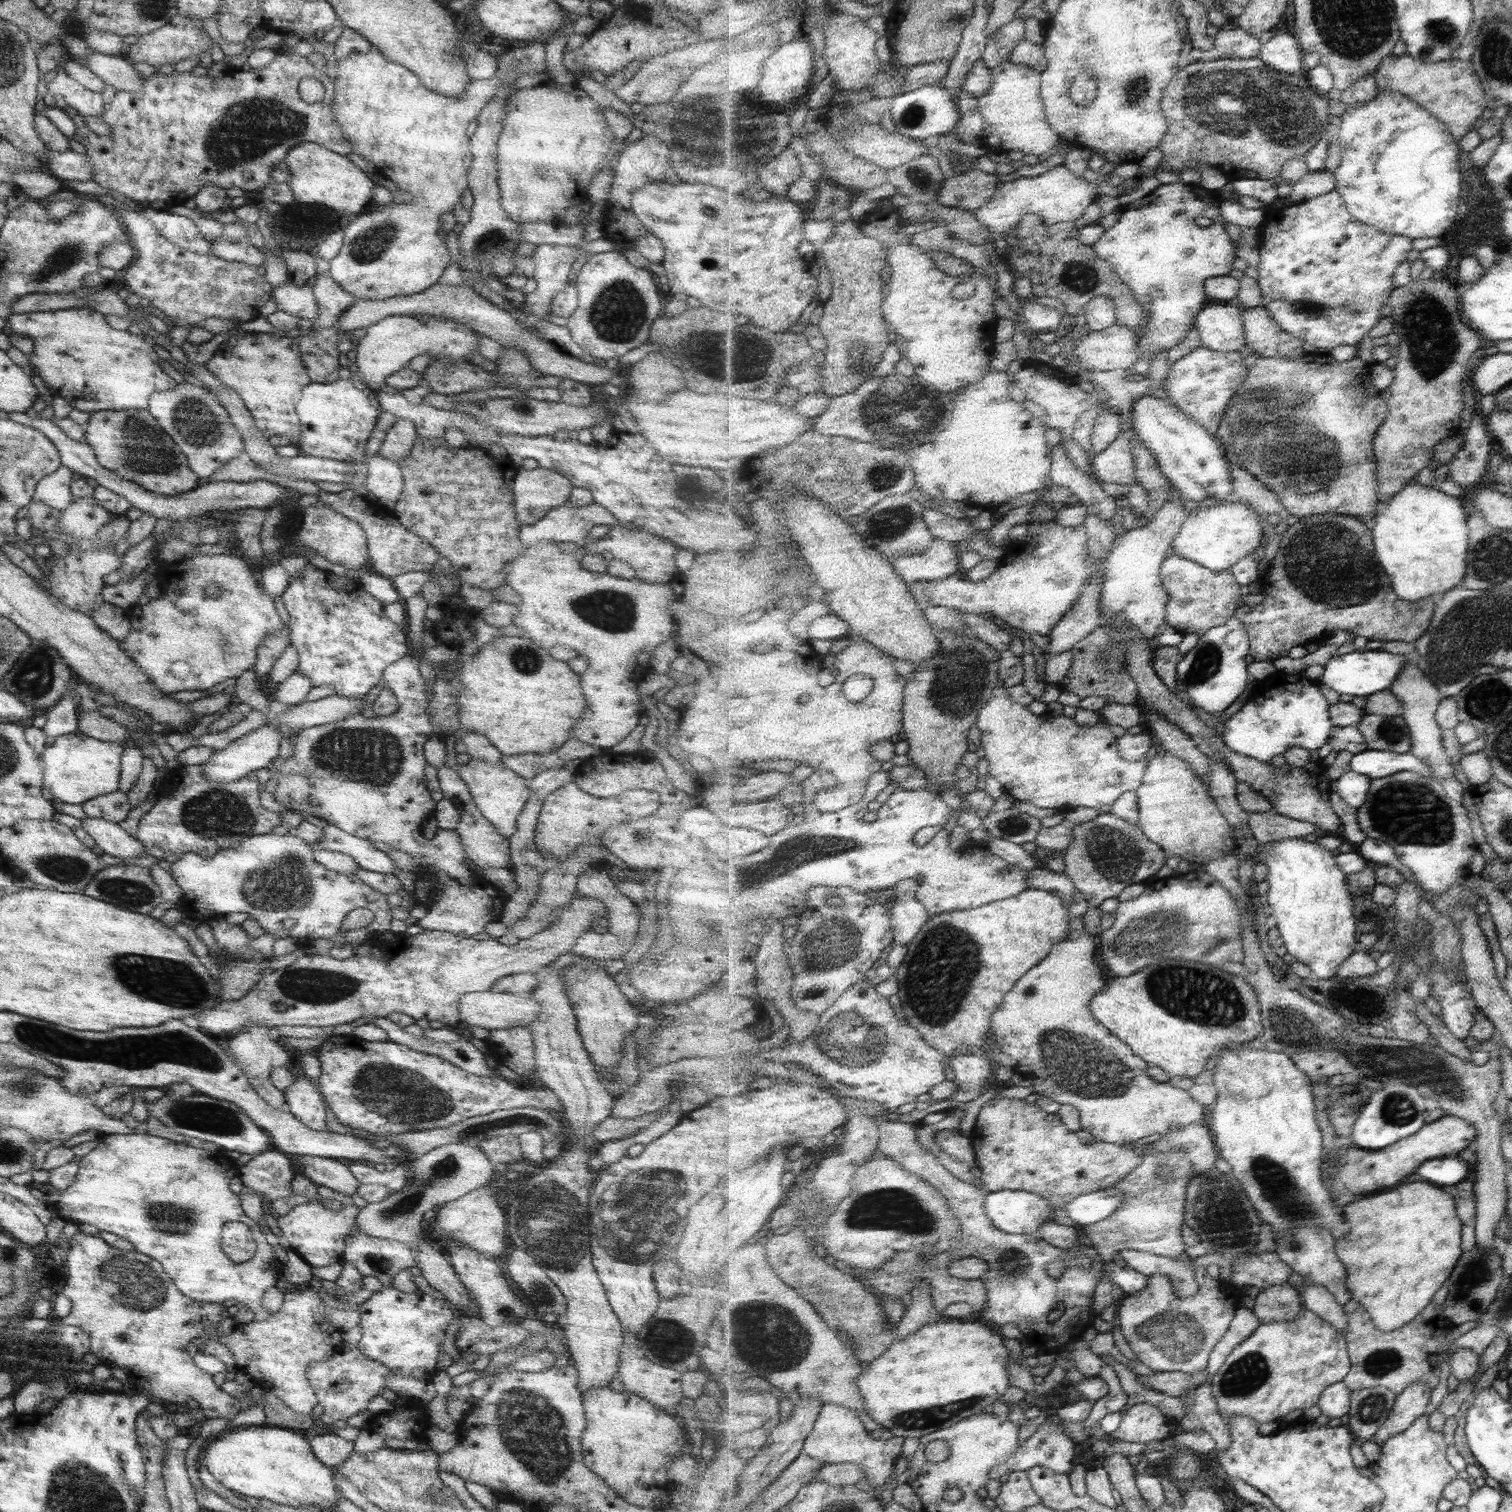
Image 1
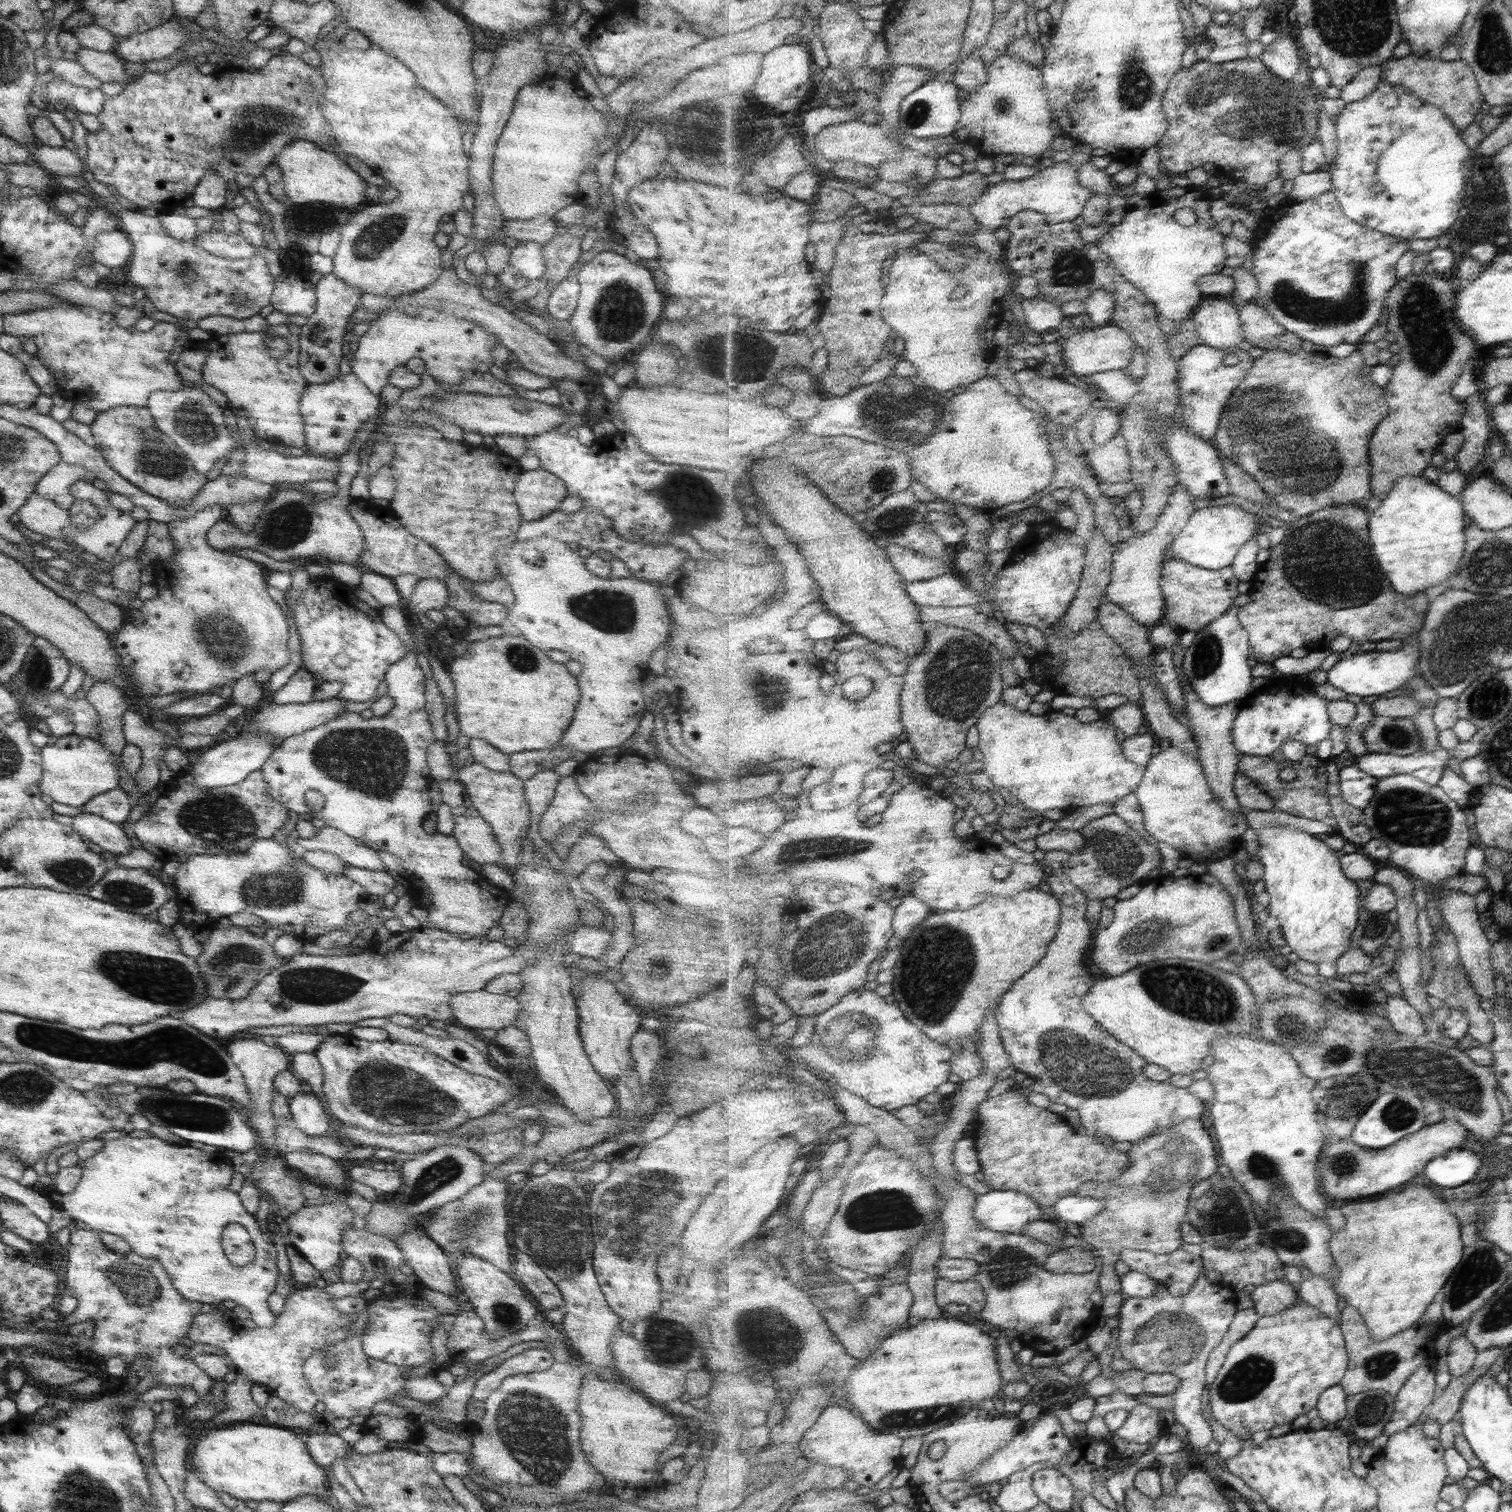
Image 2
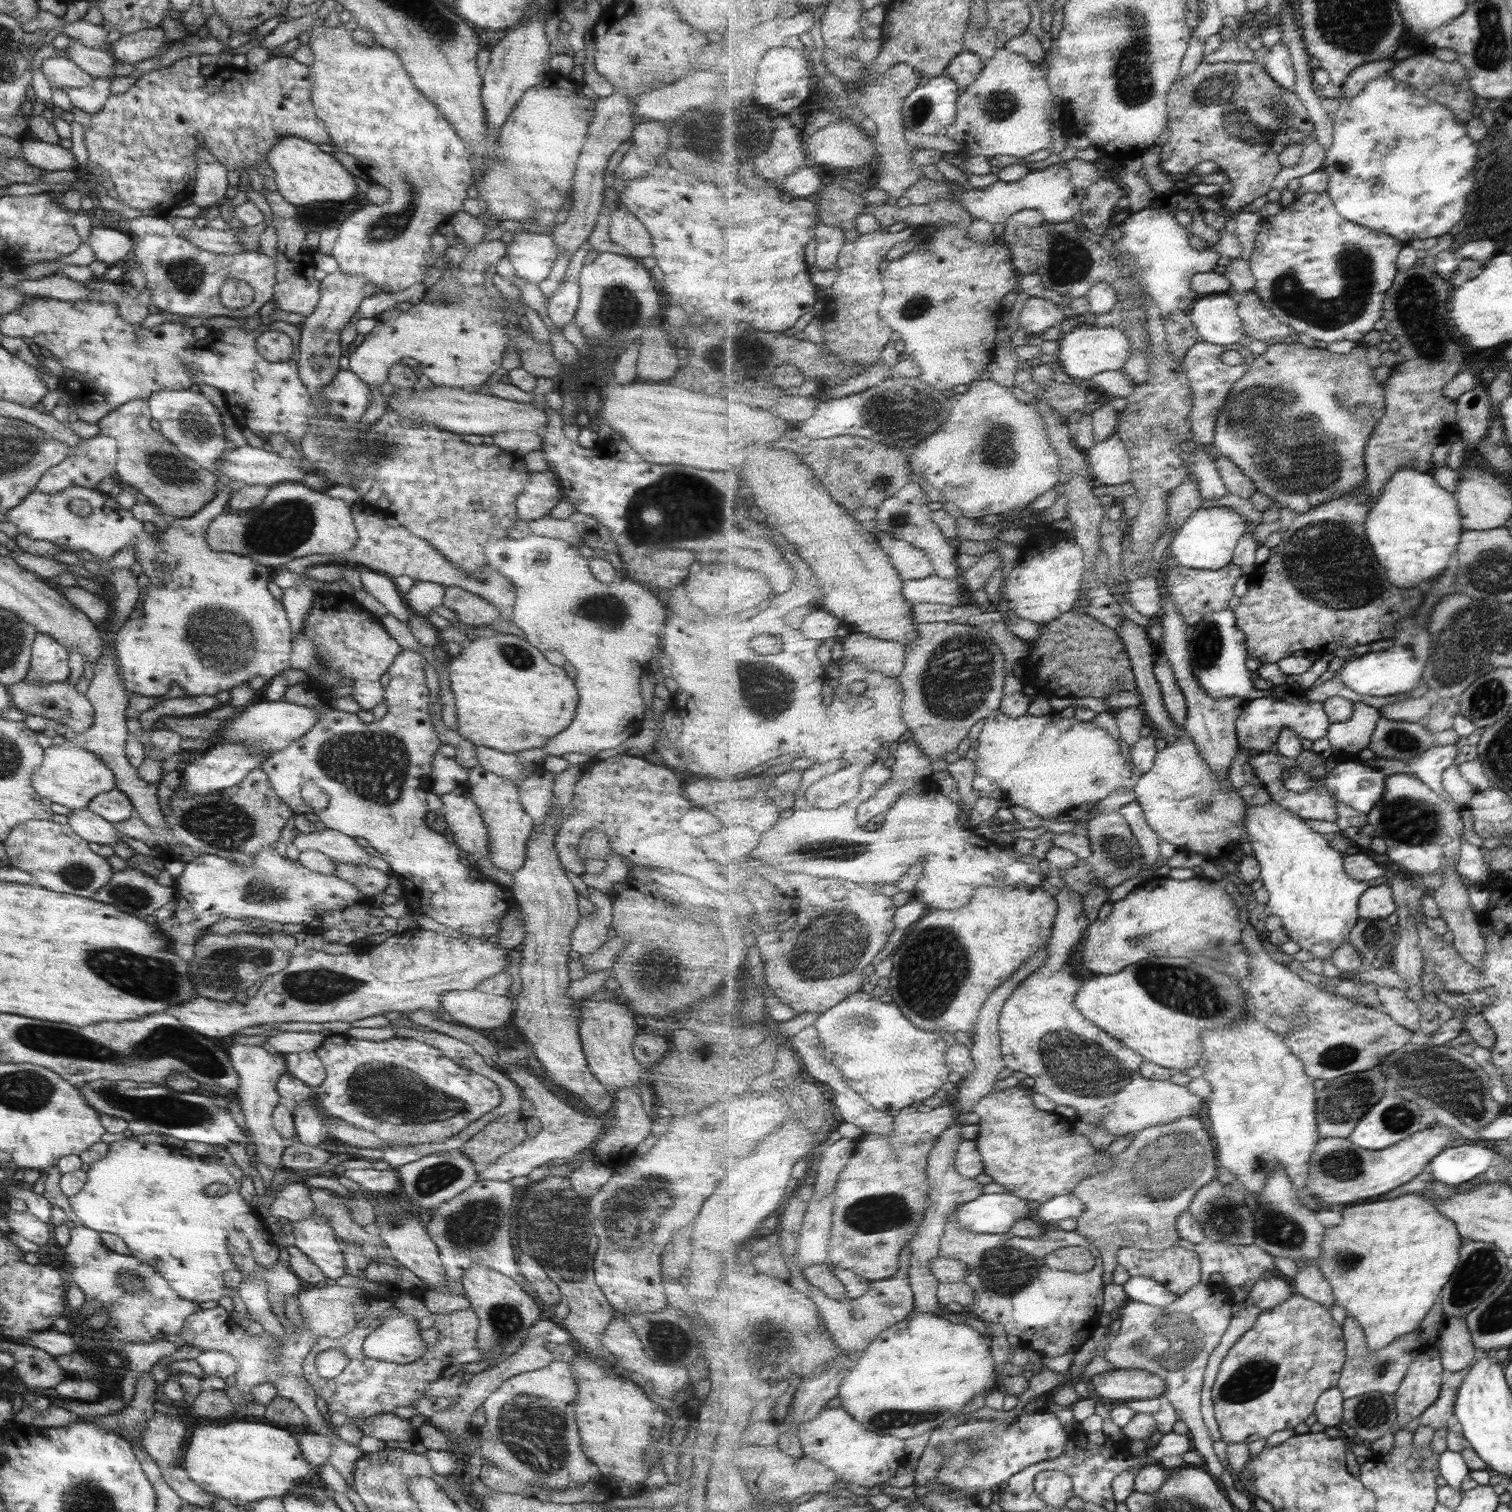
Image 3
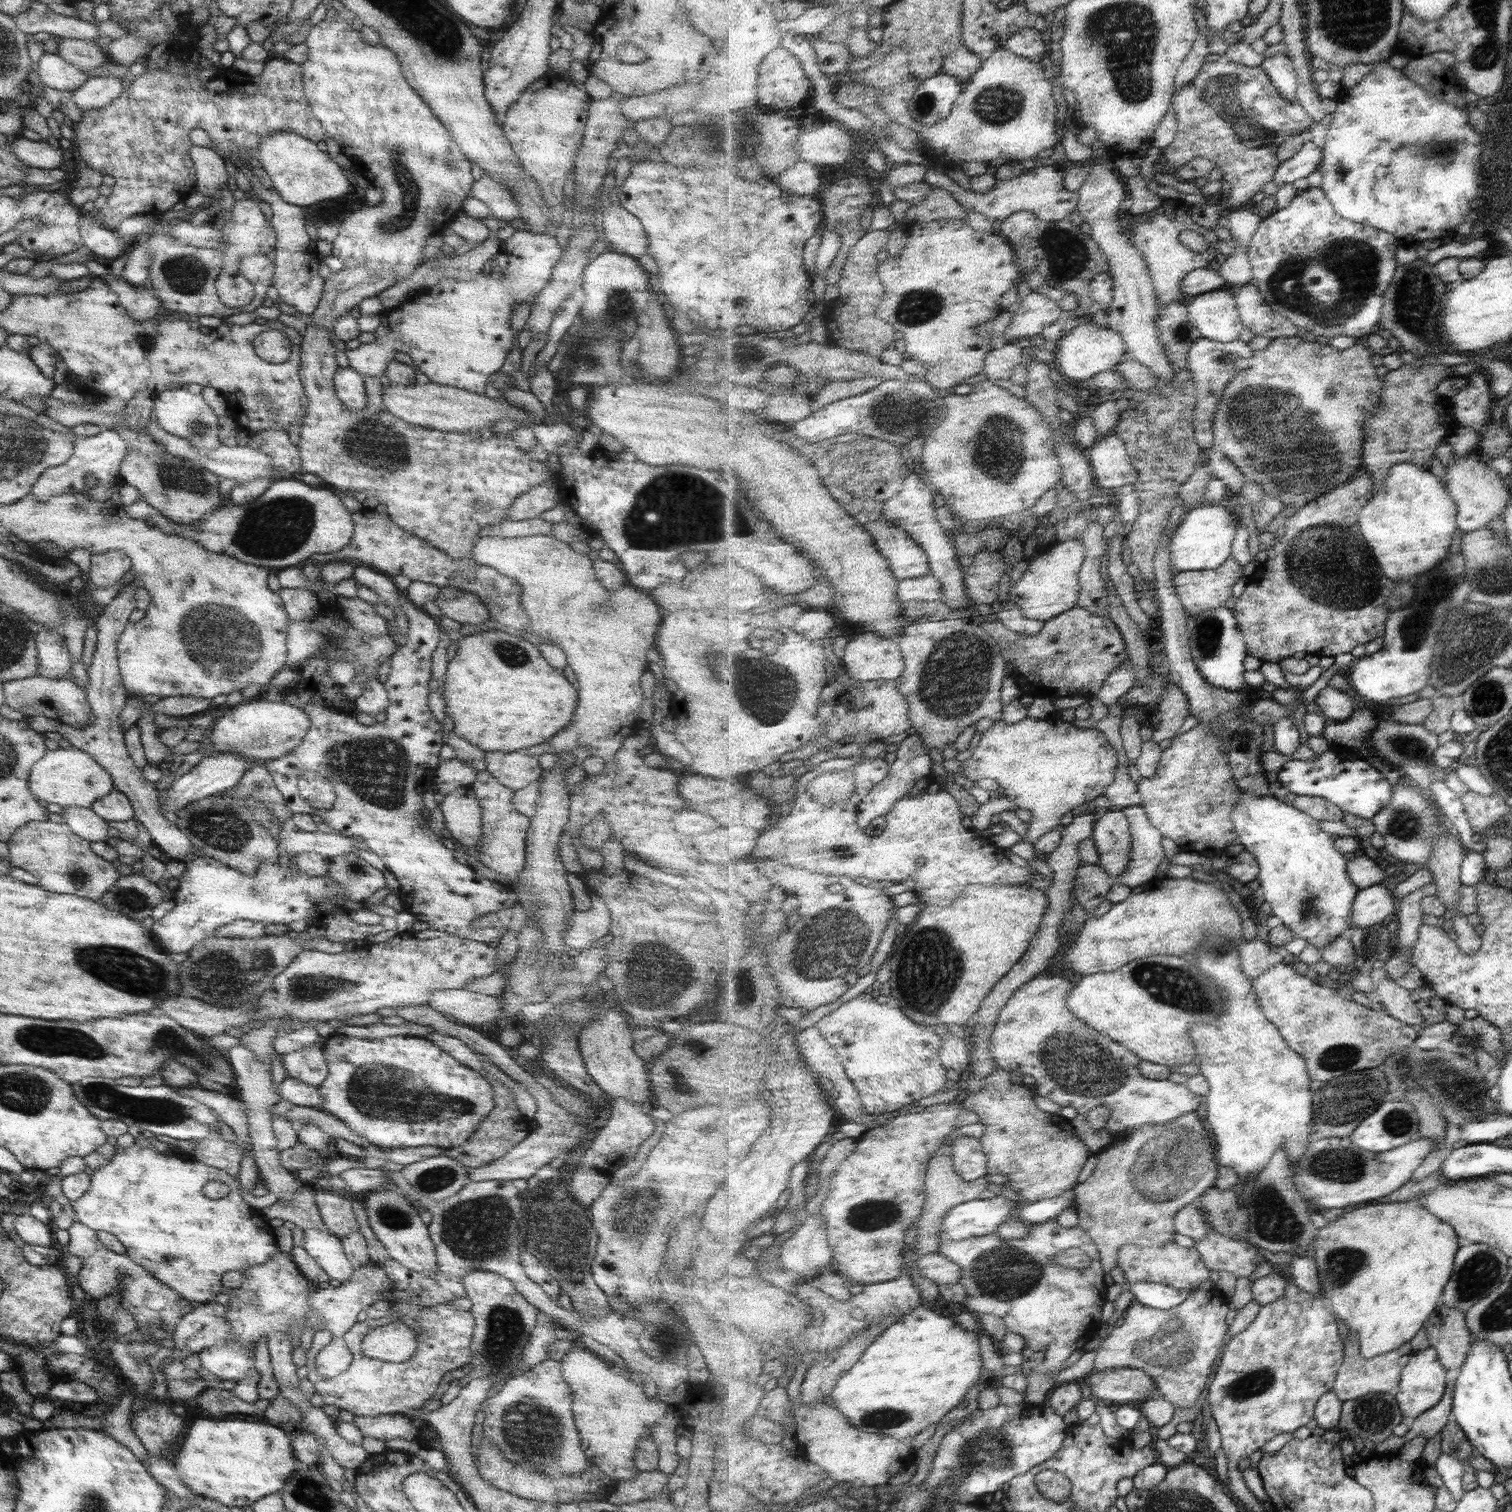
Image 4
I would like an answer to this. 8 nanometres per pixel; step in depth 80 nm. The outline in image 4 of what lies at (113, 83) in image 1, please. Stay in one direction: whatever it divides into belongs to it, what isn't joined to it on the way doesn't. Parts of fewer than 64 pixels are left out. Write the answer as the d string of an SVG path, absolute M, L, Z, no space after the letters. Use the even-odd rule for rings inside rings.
M65 38L59 41L57 55L84 73L95 70L95 68L99 68L109 61L95 42L73 38Z

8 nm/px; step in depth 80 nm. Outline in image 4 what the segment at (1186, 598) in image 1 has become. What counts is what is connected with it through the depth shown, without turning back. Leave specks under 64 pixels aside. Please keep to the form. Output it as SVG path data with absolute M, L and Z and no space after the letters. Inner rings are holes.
M1230 557L1214 570L1177 572L1174 585L1186 611L1196 618L1204 610L1225 606L1241 577L1245 577L1243 566Z

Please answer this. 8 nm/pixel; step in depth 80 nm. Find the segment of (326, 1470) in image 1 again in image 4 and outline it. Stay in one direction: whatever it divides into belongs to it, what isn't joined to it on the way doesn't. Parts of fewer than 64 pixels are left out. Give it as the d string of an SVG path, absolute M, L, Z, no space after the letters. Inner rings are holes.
M200 1417L195 1419L190 1427L181 1449L174 1457L169 1457L178 1479L192 1493L203 1498L217 1500L225 1506L251 1506L255 1500L280 1492L288 1476L296 1469L296 1461L307 1467L316 1466L318 1462L320 1444L318 1440L307 1432L300 1429L293 1434L284 1432L279 1426L268 1425L266 1422L250 1422L243 1420L214 1420Z

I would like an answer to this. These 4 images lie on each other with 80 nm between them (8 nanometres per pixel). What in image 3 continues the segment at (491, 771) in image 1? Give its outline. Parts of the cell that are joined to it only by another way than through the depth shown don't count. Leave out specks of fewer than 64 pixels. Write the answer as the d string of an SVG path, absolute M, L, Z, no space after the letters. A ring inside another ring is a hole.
M479 766L467 769L467 780L464 786L468 790L469 799L475 804L479 817L487 830L487 860L503 872L511 874L521 868L525 858L525 846L531 831L531 819L519 805L517 784L497 778L495 774L486 772Z

